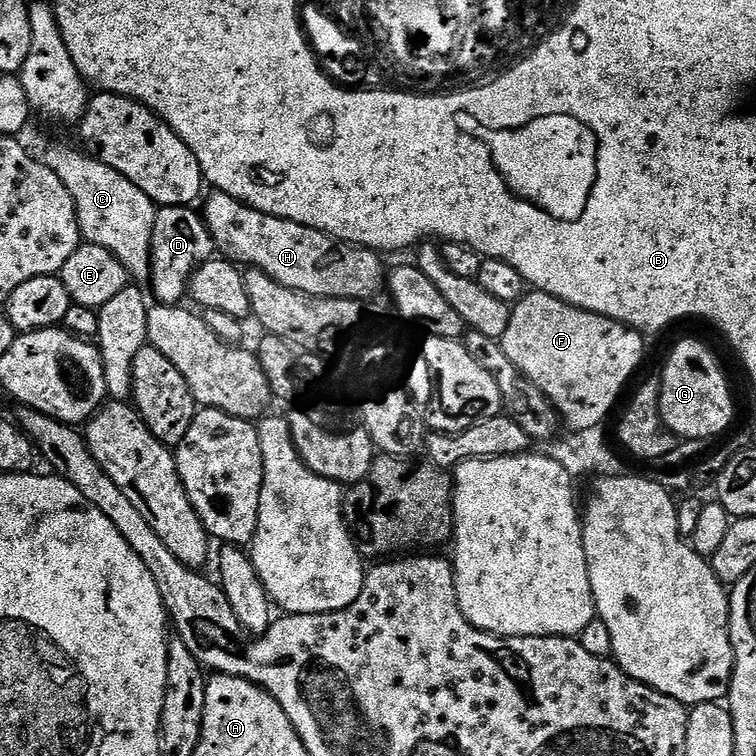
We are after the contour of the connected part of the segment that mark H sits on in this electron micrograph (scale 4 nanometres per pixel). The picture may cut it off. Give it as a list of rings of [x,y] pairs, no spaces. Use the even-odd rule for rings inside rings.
[[[215,190],[207,193],[203,201],[202,215],[210,230],[212,240],[216,243],[216,252],[237,265],[248,268],[260,268],[274,282],[286,286],[295,292],[307,296],[322,296],[326,300],[359,300],[371,301],[376,291],[383,289],[386,284],[386,267],[381,253],[371,248],[358,248],[354,244],[342,244],[327,236],[324,232],[314,230],[310,226],[302,226],[298,222],[290,222],[286,218],[268,216],[244,204],[238,198],[230,198],[230,194]]]

